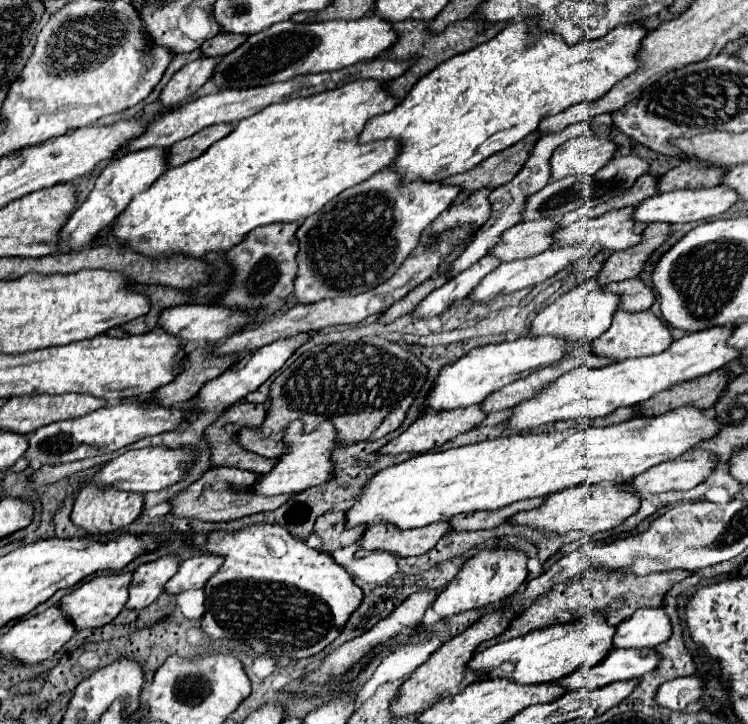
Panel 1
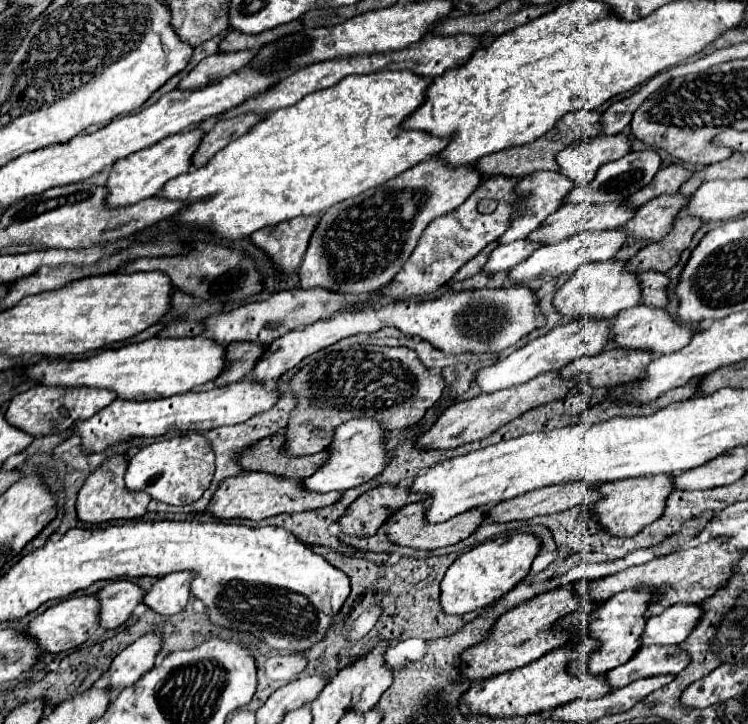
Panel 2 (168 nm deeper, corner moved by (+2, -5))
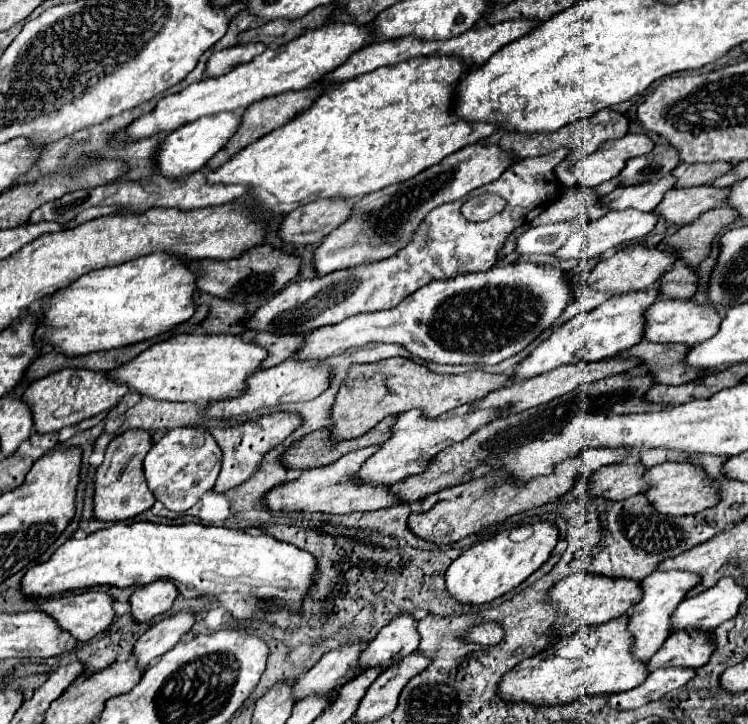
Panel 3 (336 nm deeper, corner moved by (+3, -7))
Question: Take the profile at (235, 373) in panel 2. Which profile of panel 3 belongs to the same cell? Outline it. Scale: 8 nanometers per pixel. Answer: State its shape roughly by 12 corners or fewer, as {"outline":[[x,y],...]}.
{"outline":[[257,333],[253,343],[267,349],[259,369],[283,363],[301,345],[295,335]]}

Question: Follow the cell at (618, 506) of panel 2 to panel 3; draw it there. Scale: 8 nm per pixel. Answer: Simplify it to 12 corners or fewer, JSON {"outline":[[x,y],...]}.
{"outline":[[661,463],[643,493],[661,515],[699,513],[717,503],[701,467]]}

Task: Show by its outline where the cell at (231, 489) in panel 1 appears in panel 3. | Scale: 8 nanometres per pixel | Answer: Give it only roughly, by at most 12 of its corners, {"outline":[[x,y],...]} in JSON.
{"outline":[[379,447],[343,455],[267,491],[277,513],[391,507],[387,485],[355,483]]}

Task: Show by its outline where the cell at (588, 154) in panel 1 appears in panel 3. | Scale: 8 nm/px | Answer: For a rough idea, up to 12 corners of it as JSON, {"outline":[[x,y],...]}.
{"outline":[[647,135],[603,143],[573,167],[579,185],[617,177],[629,157],[653,149]]}

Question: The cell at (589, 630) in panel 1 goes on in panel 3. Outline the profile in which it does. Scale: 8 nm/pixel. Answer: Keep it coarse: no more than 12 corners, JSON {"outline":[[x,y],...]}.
{"outline":[[653,571],[631,607],[631,655],[649,661],[699,575]]}

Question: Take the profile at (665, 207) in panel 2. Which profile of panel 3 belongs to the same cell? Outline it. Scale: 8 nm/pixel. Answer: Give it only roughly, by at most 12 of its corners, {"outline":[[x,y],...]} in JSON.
{"outline":[[671,189],[655,215],[683,227],[717,207],[729,189]]}

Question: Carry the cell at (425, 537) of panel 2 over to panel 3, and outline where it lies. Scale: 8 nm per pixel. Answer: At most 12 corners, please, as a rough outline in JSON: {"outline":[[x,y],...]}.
{"outline":[[583,451],[523,487],[487,477],[425,497],[413,535],[453,545],[511,515],[545,505],[575,477],[619,463],[619,451]]}

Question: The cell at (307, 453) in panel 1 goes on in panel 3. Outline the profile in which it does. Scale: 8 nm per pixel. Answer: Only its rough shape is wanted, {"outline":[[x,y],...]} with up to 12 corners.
{"outline":[[497,411],[427,419],[395,415],[391,437],[357,471],[359,483],[391,485]]}

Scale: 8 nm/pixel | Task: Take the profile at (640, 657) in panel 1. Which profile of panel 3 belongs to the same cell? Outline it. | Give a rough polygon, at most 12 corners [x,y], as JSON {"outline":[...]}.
{"outline":[[675,633],[647,671],[697,669],[711,655],[711,633]]}

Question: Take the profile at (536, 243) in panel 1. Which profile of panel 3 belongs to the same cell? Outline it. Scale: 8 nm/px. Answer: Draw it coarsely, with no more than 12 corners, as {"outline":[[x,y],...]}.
{"outline":[[667,175],[655,183],[617,187],[601,197],[609,211],[649,213],[675,185]]}

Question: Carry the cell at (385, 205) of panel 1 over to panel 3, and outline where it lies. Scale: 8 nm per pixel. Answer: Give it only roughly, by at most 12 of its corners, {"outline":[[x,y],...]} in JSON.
{"outline":[[475,143],[357,199],[313,253],[315,273],[383,261],[431,209],[511,163]]}

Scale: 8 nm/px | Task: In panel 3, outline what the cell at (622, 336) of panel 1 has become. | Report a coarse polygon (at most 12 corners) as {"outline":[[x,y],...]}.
{"outline":[[657,299],[645,309],[643,339],[707,341],[721,317],[713,305]]}

